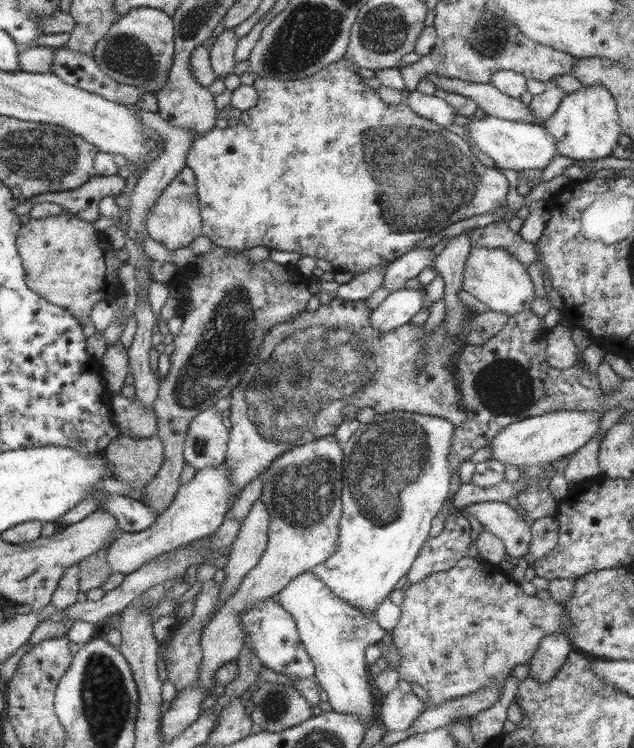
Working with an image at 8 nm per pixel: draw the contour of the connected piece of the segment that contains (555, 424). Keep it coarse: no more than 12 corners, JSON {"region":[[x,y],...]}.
{"region":[[605,410],[509,424],[487,447],[503,465],[551,464],[580,450]]}

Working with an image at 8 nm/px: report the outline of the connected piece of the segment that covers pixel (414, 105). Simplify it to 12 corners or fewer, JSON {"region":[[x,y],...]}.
{"region":[[417,90],[404,103],[418,116],[441,127],[457,114],[445,100]]}

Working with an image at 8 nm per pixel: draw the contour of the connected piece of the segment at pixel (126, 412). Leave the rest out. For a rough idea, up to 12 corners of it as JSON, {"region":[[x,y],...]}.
{"region":[[113,392],[120,434],[145,439],[157,434],[152,406]]}

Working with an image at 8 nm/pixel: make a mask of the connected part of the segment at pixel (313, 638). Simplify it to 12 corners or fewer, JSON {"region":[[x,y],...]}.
{"region":[[311,570],[275,597],[332,711],[373,726],[364,652],[386,630]]}

